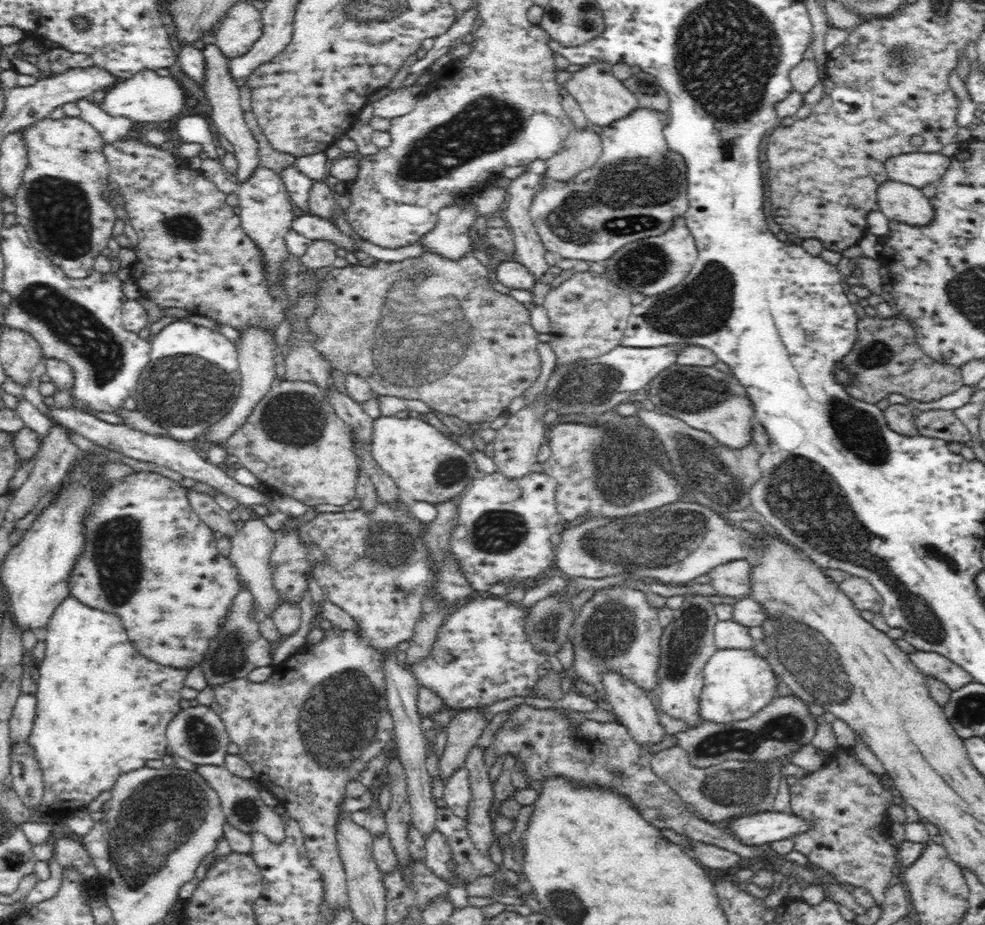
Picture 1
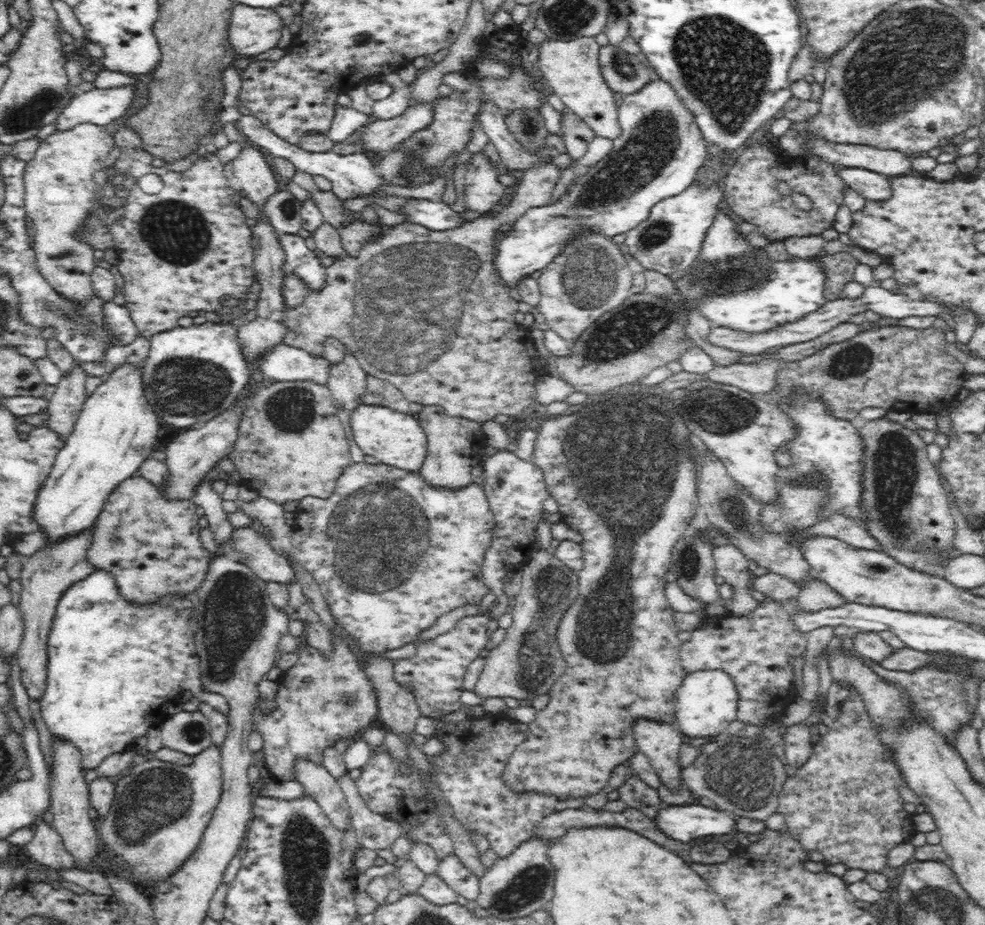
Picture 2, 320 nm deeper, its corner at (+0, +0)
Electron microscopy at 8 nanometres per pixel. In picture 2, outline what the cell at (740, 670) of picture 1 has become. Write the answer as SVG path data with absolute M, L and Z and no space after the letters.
M698 670L686 674L675 696L675 726L685 739L718 737L738 720L738 691L724 670Z

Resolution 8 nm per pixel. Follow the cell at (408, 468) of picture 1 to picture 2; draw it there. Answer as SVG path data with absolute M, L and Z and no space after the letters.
M364 403L351 413L352 438L364 455L372 456L382 464L408 472L421 472L422 463L428 454L428 440L416 416L386 406L370 406Z

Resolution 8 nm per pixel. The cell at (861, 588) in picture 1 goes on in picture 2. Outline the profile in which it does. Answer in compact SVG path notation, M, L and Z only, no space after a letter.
M818 578L810 581L797 594L797 610L804 612L818 612L827 608L836 608L847 600L832 590L825 582Z

